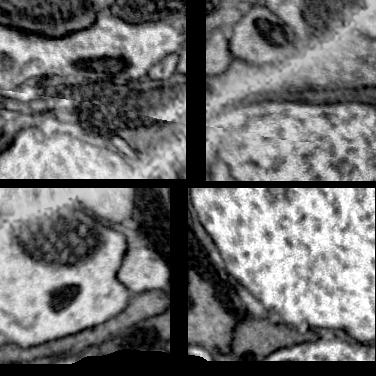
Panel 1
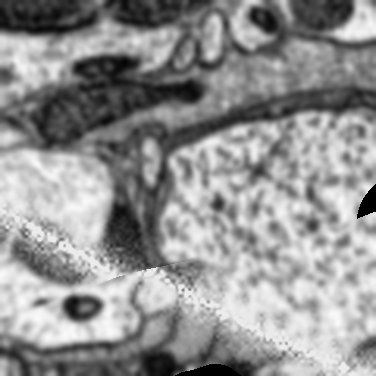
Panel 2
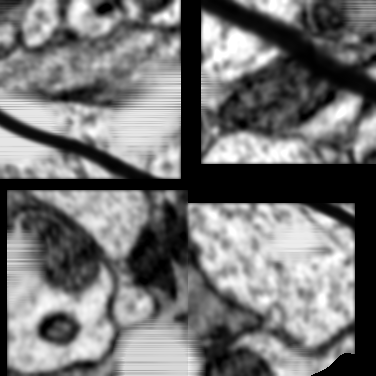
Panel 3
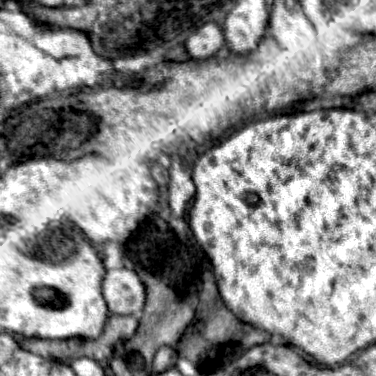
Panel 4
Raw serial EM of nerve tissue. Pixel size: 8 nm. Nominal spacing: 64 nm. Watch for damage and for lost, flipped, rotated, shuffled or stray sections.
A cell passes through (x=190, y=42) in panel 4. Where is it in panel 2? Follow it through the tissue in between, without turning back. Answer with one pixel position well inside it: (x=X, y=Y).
(x=188, y=52)

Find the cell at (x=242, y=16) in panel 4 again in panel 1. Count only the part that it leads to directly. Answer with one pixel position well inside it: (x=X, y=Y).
(x=215, y=59)

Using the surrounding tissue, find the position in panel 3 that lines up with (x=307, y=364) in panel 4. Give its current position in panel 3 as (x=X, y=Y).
(x=288, y=352)

